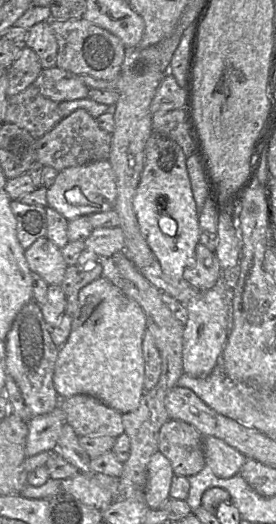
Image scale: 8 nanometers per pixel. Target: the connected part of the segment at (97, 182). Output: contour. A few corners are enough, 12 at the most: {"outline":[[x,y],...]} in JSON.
{"outline":[[109,160],[59,172],[48,207],[68,220],[113,209]]}

